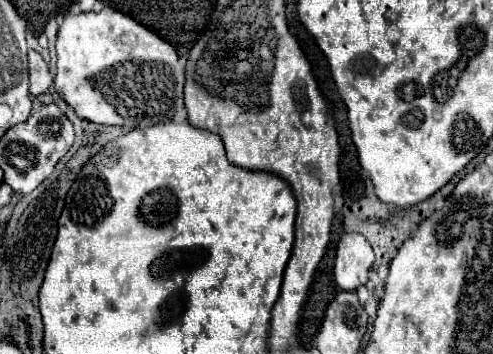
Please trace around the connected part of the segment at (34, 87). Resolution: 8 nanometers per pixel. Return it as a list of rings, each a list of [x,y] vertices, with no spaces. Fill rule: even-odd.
[[[34,49],[28,51],[28,67],[30,67],[30,93],[34,97],[46,93],[52,85],[52,75],[46,61]]]

